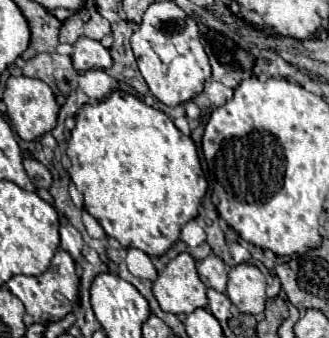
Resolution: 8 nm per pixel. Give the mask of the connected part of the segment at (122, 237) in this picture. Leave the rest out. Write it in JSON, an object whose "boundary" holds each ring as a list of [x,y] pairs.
{"boundary":[[[117,90],[97,104],[85,104],[77,112],[77,122],[65,152],[71,160],[69,176],[85,196],[85,210],[101,224],[105,234],[119,240],[121,246],[139,248],[151,258],[163,256],[179,240],[183,224],[197,218],[197,208],[207,192],[197,148],[189,136],[175,128],[167,114],[145,106],[139,98]]]}

